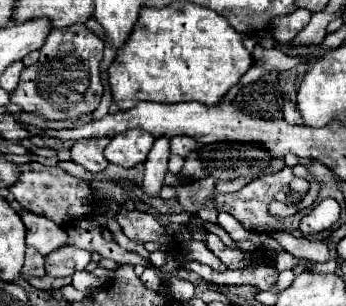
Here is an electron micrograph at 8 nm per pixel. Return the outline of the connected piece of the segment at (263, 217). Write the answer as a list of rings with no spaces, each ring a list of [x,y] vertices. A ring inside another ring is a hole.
[[[285,167],[283,171],[279,171],[279,173],[275,173],[275,175],[255,179],[253,183],[245,185],[245,187],[243,187],[241,191],[237,191],[237,193],[217,193],[215,205],[217,205],[219,211],[227,211],[227,213],[231,213],[235,219],[239,219],[239,223],[243,223],[245,229],[257,229],[259,233],[265,233],[265,231],[267,231],[267,233],[287,231],[287,233],[291,233],[291,235],[295,235],[295,237],[301,237],[299,221],[301,221],[313,207],[309,207],[309,209],[305,209],[305,211],[301,211],[301,213],[295,213],[295,215],[291,215],[291,217],[287,217],[287,219],[275,219],[275,217],[269,215],[269,209],[267,209],[269,203],[277,197],[277,193],[281,193],[281,187],[287,187],[287,185],[289,185],[291,177],[293,177],[291,169]]]

